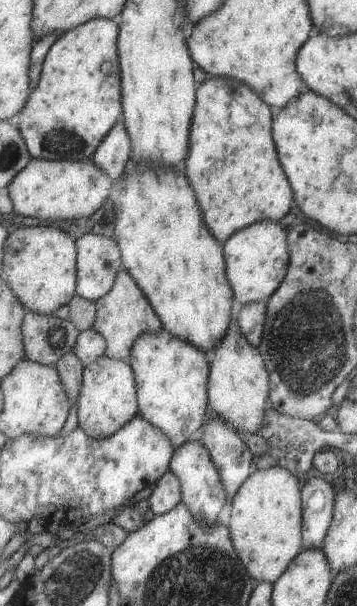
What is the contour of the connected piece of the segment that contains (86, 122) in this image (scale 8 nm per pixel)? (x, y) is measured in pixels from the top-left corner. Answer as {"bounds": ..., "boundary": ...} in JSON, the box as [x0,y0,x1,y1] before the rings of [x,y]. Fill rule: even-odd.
{"bounds":[16,17,121,161],"boundary":[[[98,17],[71,28],[50,45],[41,64],[36,88],[16,114],[17,129],[31,157],[49,161],[88,161],[101,138],[111,129],[121,112],[121,76],[116,39],[118,27],[105,17]]]}

